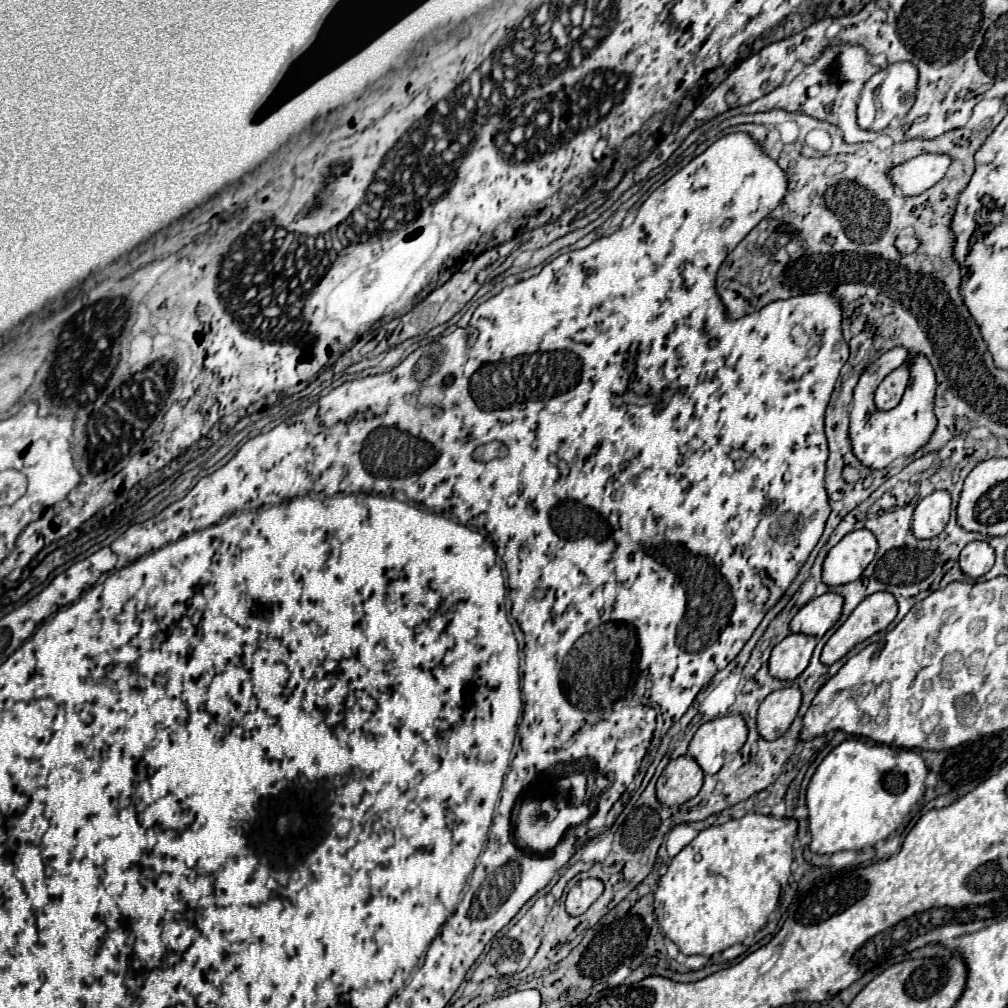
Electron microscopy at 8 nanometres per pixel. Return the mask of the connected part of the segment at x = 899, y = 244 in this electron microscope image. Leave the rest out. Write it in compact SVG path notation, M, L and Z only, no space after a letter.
M899 236L895 240L895 248L901 252L901 254L911 254L913 250L917 250L919 246L919 240L915 236Z

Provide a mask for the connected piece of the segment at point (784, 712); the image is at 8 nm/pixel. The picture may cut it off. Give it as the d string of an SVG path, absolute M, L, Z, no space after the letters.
M797 686L771 692L759 706L757 730L765 740L779 738L795 720L801 704L801 690Z

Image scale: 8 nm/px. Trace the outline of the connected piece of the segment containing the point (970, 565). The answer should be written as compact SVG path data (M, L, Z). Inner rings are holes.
M981 540L981 542L971 542L963 548L961 556L959 556L959 566L967 576L979 578L985 572L991 570L995 562L995 550L991 548L989 542Z

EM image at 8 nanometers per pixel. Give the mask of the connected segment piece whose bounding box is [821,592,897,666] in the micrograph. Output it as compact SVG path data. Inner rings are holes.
M875 592L867 596L845 620L845 624L823 646L821 662L831 666L843 658L855 644L885 630L897 616L897 602L891 592Z

